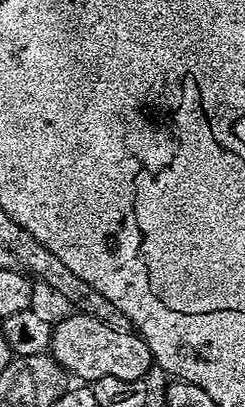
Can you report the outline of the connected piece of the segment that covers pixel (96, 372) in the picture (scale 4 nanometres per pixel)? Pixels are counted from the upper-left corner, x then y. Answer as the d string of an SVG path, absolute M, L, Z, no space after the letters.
M68 314L53 324L53 333L49 343L49 352L63 366L70 377L81 382L92 382L99 378L131 378L145 380L149 368L154 367L153 355L147 346L144 335L136 331L127 334L103 326L96 318L80 314Z

